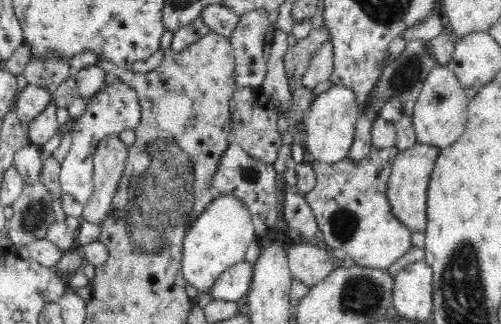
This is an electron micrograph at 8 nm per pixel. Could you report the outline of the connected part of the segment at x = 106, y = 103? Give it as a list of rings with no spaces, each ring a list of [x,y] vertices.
[[[108,80],[105,89],[98,91],[87,100],[84,114],[70,130],[72,143],[64,160],[62,160],[59,182],[62,192],[70,195],[76,202],[84,204],[93,193],[93,156],[98,143],[107,136],[118,135],[126,129],[135,130],[141,119],[141,107],[137,92],[124,81]]]

